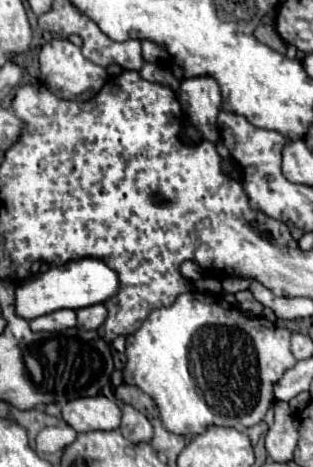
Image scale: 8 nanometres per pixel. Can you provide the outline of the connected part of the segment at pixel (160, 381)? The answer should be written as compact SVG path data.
M186 291L170 307L154 309L142 327L126 337L124 383L140 387L156 401L160 419L170 433L200 435L210 425L252 427L274 405L274 383L296 363L290 351L290 335L288 329L276 327L266 317L242 313L222 297Z

